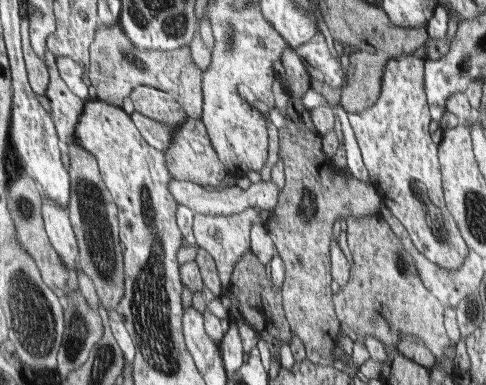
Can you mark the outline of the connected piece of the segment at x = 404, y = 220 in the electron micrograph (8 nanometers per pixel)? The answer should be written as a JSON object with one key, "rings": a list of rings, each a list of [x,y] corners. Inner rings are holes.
{"rings":[[[413,56],[386,61],[377,102],[360,113],[350,113],[348,118],[372,185],[388,210],[404,225],[418,252],[446,270],[457,270],[462,260],[456,260],[450,248],[430,234],[422,214],[422,202],[418,200],[416,190],[412,190],[412,182],[420,182],[418,178],[434,176],[434,182],[440,182],[441,174],[438,144],[433,142],[428,127],[431,114],[424,90],[425,61]]]}

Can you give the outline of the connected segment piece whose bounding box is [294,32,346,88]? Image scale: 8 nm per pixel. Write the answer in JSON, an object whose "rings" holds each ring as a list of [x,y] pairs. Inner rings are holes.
{"rings":[[[321,32],[316,33],[306,44],[298,46],[294,51],[302,59],[311,78],[325,82],[332,88],[340,88],[346,82],[340,59],[330,52],[328,42]]]}

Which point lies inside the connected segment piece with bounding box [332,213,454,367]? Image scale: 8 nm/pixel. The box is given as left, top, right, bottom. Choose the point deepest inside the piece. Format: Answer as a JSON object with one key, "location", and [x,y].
{"location":[384,297]}

